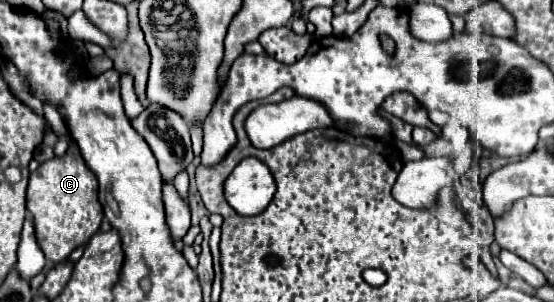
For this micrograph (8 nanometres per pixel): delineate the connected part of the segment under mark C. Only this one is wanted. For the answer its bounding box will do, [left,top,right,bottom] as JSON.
[27,142,103,264]

